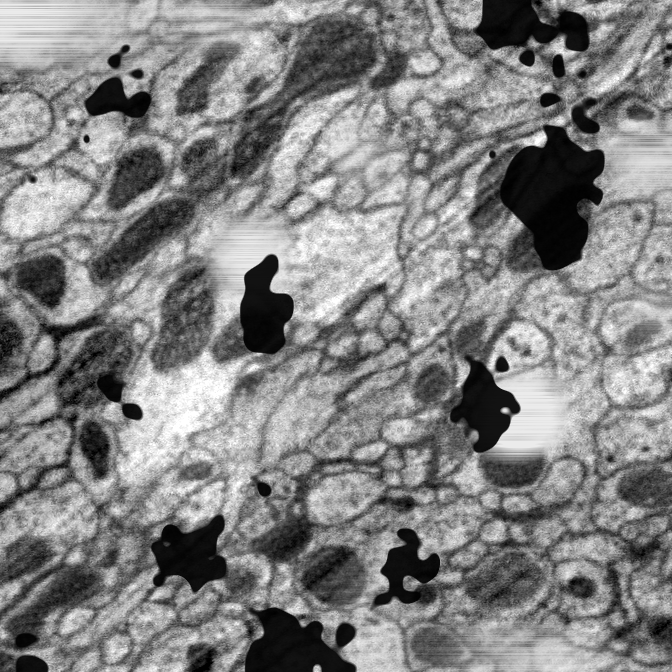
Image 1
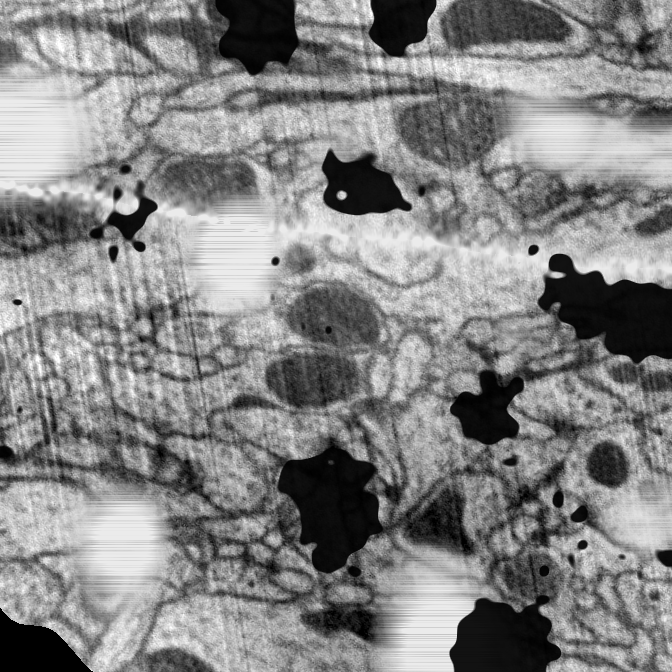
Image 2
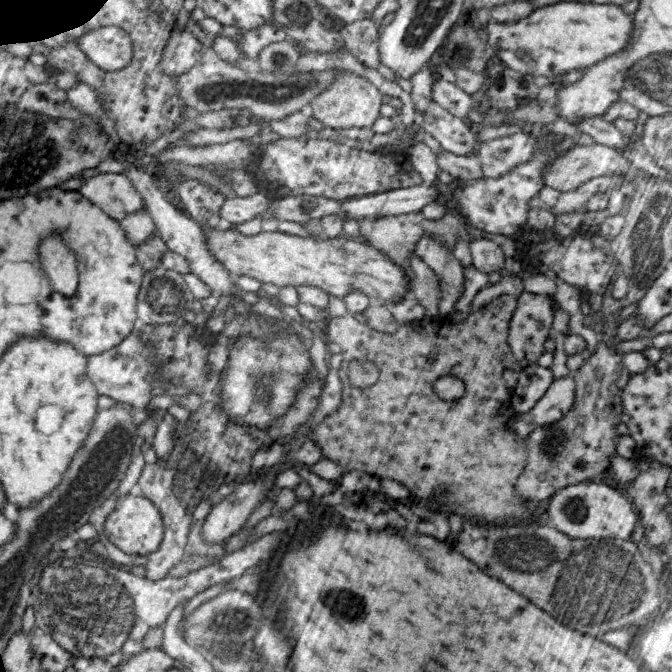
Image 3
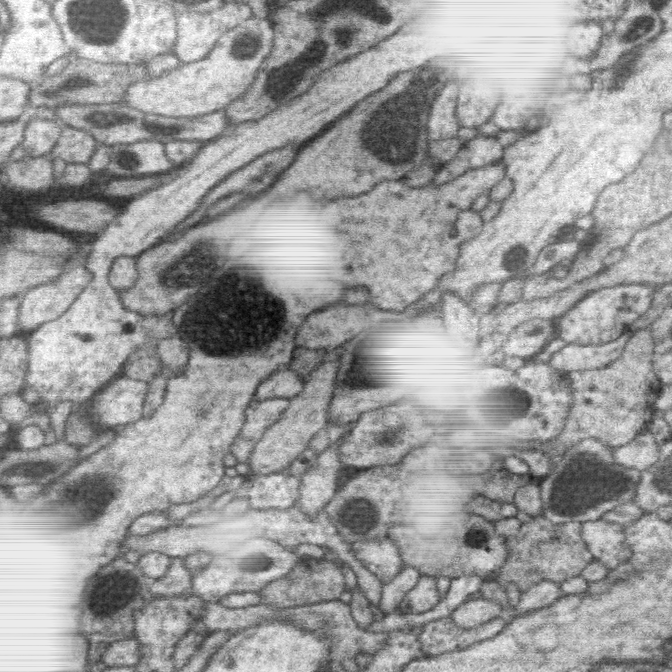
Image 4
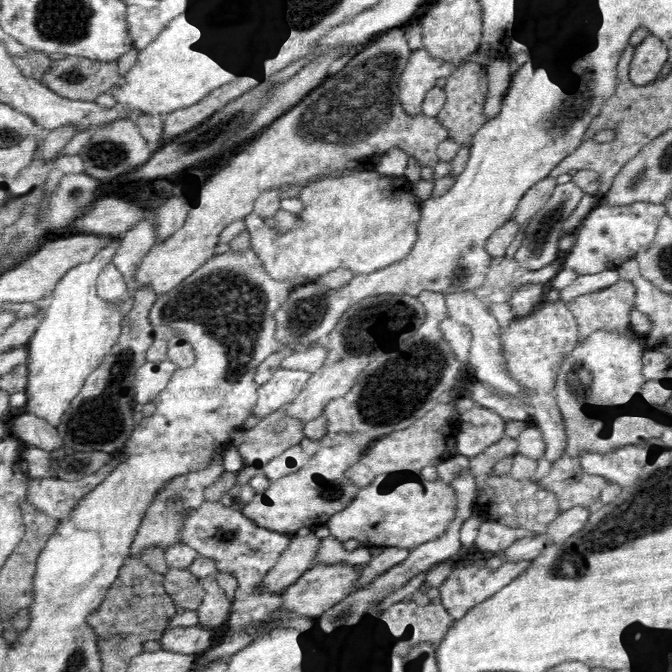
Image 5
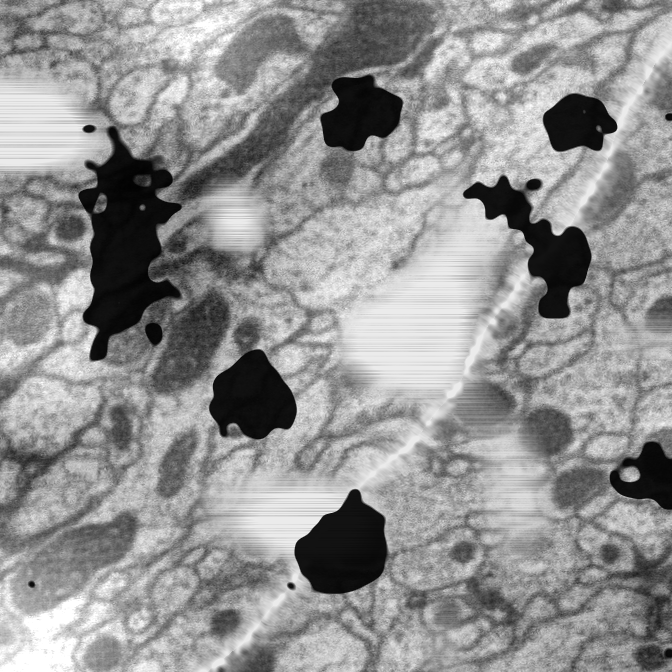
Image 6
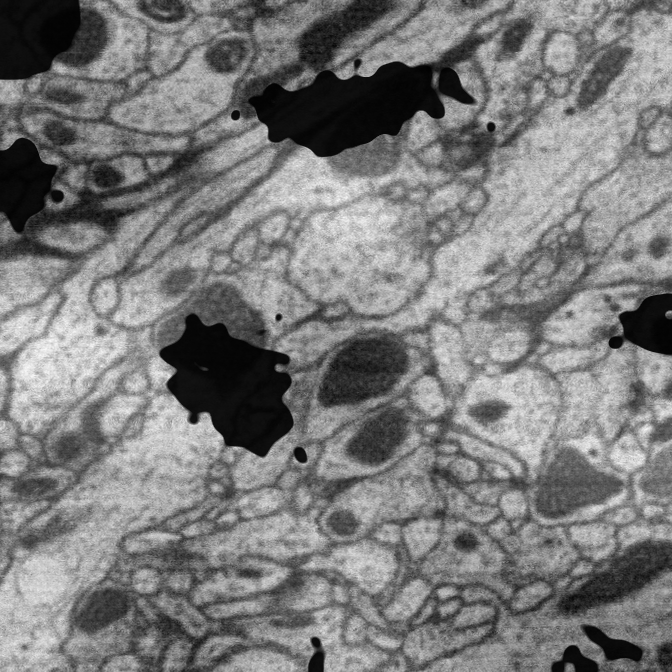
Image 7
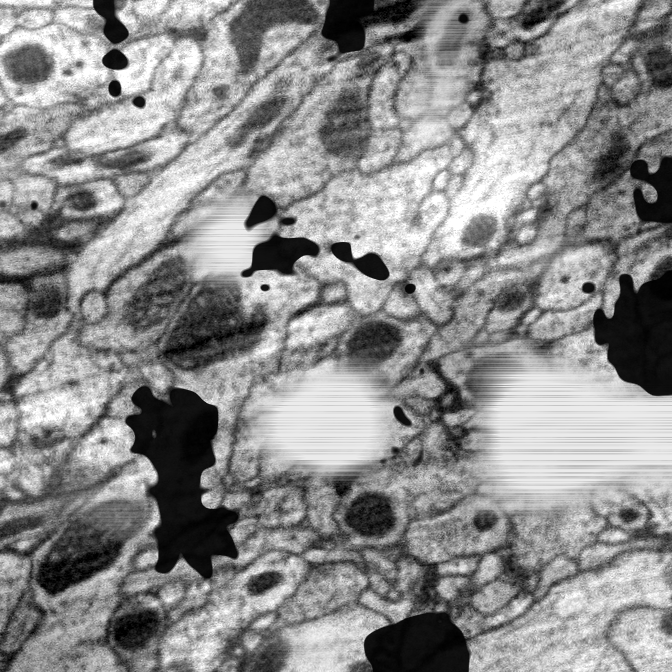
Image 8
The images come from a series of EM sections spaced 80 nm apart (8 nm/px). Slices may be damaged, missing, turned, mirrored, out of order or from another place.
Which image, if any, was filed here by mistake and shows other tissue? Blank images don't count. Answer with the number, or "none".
3

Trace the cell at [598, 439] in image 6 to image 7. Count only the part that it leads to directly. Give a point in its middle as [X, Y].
[624, 453]

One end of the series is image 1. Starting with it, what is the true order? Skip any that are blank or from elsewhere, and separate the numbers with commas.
1, 6, 8, 4, 7, 2, 5

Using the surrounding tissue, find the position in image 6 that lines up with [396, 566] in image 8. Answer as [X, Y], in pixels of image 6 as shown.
[377, 591]

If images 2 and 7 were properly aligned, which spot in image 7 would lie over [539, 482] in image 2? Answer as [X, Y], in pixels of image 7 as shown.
[627, 389]

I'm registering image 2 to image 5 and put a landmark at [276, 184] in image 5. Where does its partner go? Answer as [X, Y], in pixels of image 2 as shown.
[333, 144]

